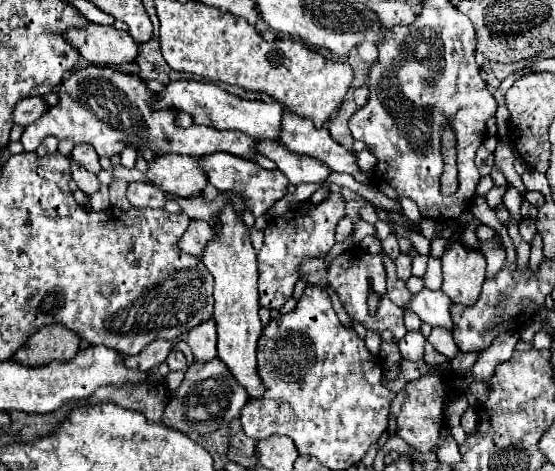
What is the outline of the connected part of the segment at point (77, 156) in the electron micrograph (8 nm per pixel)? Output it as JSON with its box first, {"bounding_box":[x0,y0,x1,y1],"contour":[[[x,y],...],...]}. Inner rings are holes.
{"bounding_box":[72,145,102,173],"contour":[[[76,145],[74,151],[72,151],[72,157],[78,165],[86,167],[92,173],[98,173],[102,169],[100,163],[98,163],[98,153],[94,151],[92,145]]]}

